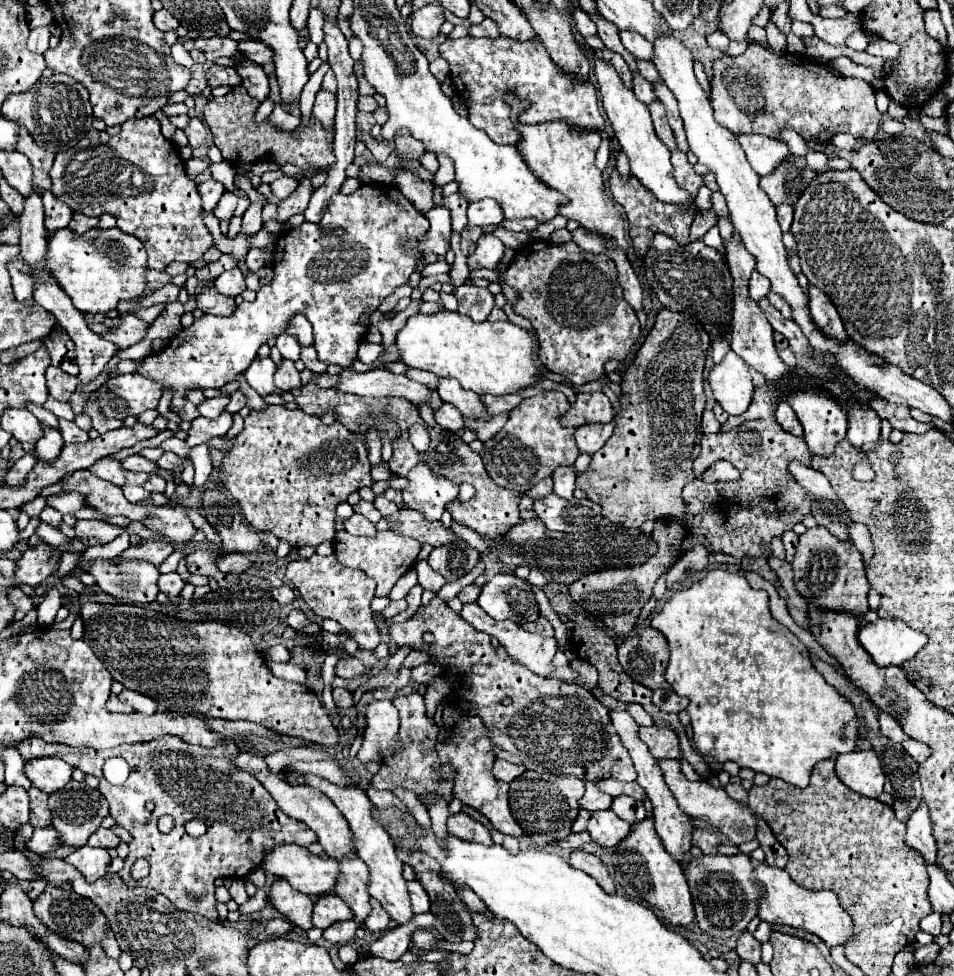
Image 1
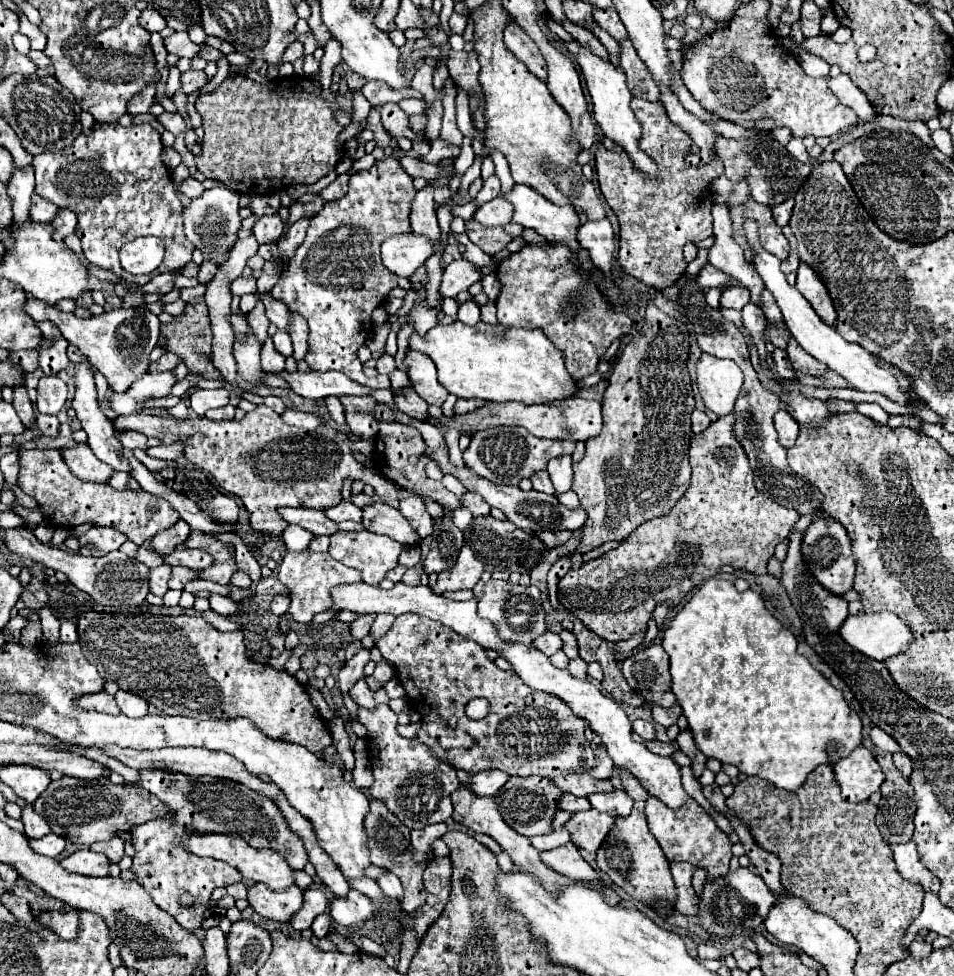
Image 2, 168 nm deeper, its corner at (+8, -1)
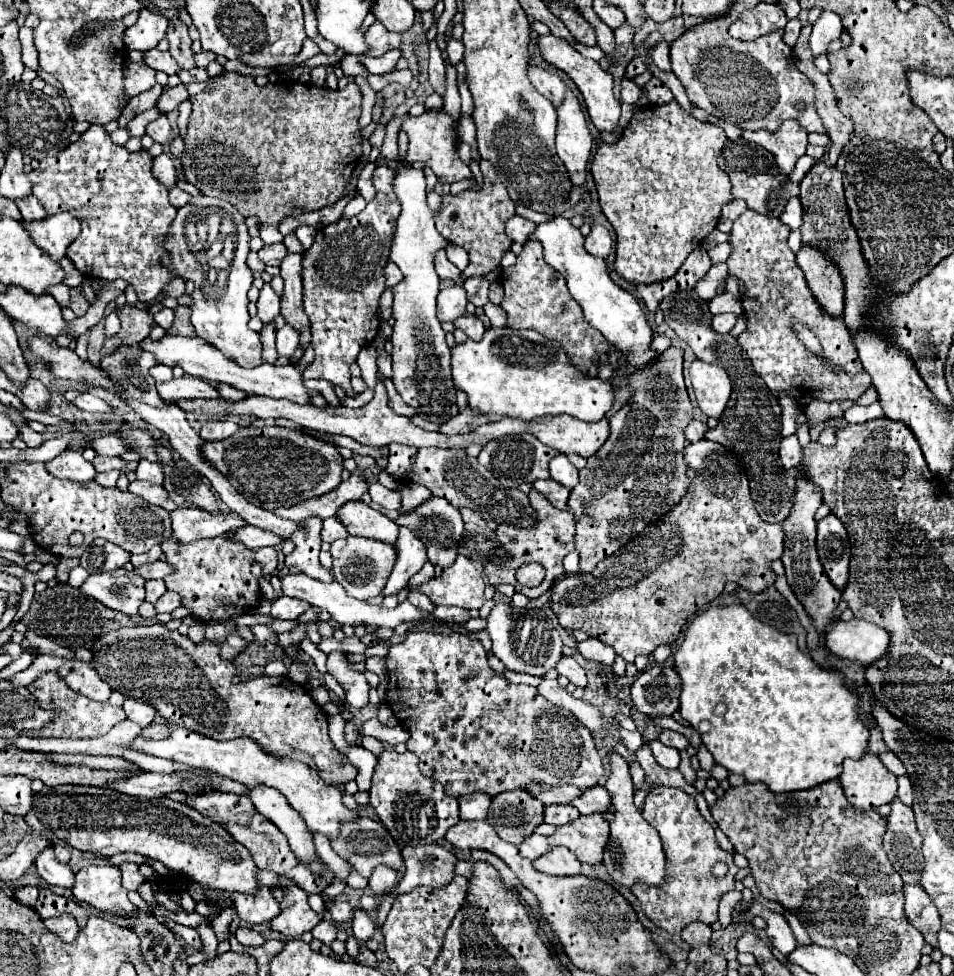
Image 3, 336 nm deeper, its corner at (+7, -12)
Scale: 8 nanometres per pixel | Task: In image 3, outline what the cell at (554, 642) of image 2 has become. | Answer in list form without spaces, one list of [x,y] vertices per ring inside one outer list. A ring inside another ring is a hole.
[[[564,656],[562,662],[558,662],[558,668],[556,668],[556,670],[558,670],[562,676],[566,676],[574,686],[578,686],[578,688],[586,688],[586,686],[588,686],[584,668],[582,668],[572,656]]]

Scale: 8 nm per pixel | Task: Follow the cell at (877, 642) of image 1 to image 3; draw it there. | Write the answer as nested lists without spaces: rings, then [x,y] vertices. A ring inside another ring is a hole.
[[[852,618],[850,622],[834,620],[826,626],[824,644],[830,652],[842,658],[858,660],[862,664],[876,662],[882,654],[886,654],[890,636],[886,630],[874,626],[866,620]]]

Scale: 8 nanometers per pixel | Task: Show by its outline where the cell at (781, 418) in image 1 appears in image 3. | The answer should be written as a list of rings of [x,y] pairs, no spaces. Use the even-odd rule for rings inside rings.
[[[796,434],[794,436],[788,436],[788,438],[784,438],[780,442],[780,460],[782,460],[782,464],[784,464],[784,468],[788,472],[794,472],[796,470],[798,462],[802,460],[802,448],[798,444]]]

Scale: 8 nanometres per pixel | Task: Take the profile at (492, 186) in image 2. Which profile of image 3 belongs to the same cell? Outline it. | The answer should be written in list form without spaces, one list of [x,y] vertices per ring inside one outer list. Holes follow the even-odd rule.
[[[480,160],[480,170],[482,170],[482,176],[484,176],[484,186],[480,190],[464,190],[458,196],[452,196],[452,194],[442,196],[442,206],[434,214],[438,232],[450,244],[462,246],[470,256],[470,264],[462,272],[464,278],[482,276],[482,274],[496,270],[500,266],[502,256],[512,246],[512,240],[504,234],[502,224],[515,215],[516,208],[514,206],[516,204],[510,200],[508,190],[498,180],[492,164],[488,160]]]

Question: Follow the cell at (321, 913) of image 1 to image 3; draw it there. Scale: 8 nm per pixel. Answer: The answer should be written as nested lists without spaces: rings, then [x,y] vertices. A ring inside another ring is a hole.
[[[278,876],[278,886],[272,886],[270,894],[280,904],[280,914],[270,920],[272,930],[296,940],[320,922],[318,914],[308,906],[308,894],[290,878]]]

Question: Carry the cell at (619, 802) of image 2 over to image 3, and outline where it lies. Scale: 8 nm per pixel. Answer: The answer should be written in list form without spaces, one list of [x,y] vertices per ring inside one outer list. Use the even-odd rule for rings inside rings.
[[[596,784],[592,788],[582,790],[582,794],[578,798],[572,800],[572,806],[578,808],[580,814],[594,814],[594,812],[606,812],[610,808],[610,794],[604,786]]]

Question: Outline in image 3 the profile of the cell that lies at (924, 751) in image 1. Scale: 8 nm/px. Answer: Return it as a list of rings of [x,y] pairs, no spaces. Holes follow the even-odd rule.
[[[900,776],[898,778],[898,800],[906,806],[912,806],[912,784],[910,784],[910,778],[908,776]]]

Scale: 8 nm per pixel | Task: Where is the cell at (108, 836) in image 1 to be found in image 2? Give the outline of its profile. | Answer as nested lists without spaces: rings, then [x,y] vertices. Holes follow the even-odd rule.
[[[111,837],[109,841],[101,841],[101,843],[93,843],[89,849],[105,853],[113,863],[117,863],[123,857],[123,841],[121,837]]]

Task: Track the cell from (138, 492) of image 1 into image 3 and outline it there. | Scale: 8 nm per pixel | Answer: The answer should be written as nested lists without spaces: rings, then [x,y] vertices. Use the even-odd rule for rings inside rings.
[[[100,472],[100,474],[96,474],[96,482],[100,484],[100,486],[106,486],[106,488],[114,488],[116,486],[116,480],[118,480],[118,476],[120,476],[120,472]]]

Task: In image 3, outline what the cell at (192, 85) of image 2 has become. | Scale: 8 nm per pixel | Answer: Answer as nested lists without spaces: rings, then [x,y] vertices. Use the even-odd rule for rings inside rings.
[[[178,84],[176,88],[166,88],[156,104],[156,108],[162,112],[162,114],[168,114],[172,110],[178,108],[180,102],[188,100],[188,92],[186,92],[186,86],[184,84]]]

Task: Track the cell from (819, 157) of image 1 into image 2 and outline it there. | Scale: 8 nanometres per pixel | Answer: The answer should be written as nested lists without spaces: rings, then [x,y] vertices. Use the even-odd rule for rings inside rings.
[[[793,137],[793,139],[789,141],[787,151],[789,151],[797,161],[801,161],[801,163],[807,163],[807,161],[811,159],[809,153],[807,153],[807,149],[805,149],[805,145],[803,145],[803,139],[797,139],[797,137]]]

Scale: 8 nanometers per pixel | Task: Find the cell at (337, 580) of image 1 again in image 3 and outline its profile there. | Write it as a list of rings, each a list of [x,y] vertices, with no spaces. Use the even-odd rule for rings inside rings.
[[[308,518],[306,522],[300,522],[296,532],[290,536],[290,540],[296,544],[296,550],[290,556],[286,556],[286,566],[296,566],[316,580],[332,582],[334,574],[324,570],[318,560],[322,544],[320,530],[322,530],[322,518]]]

